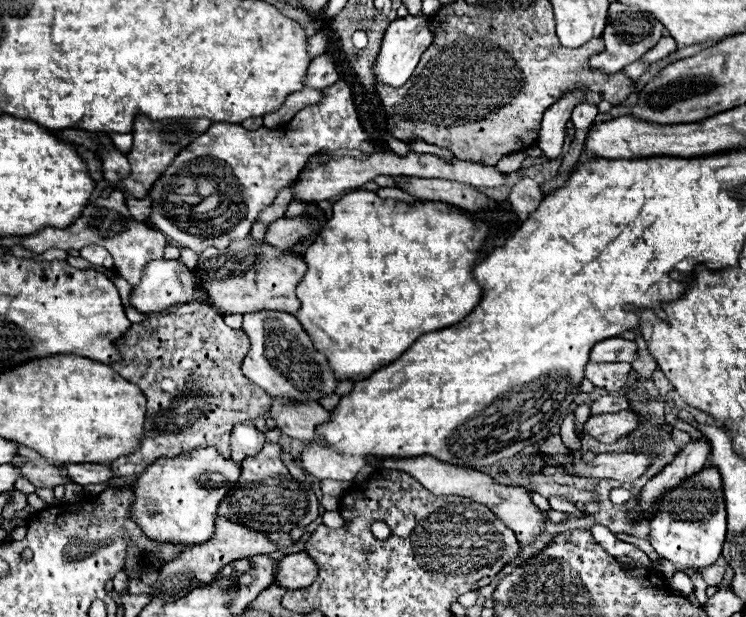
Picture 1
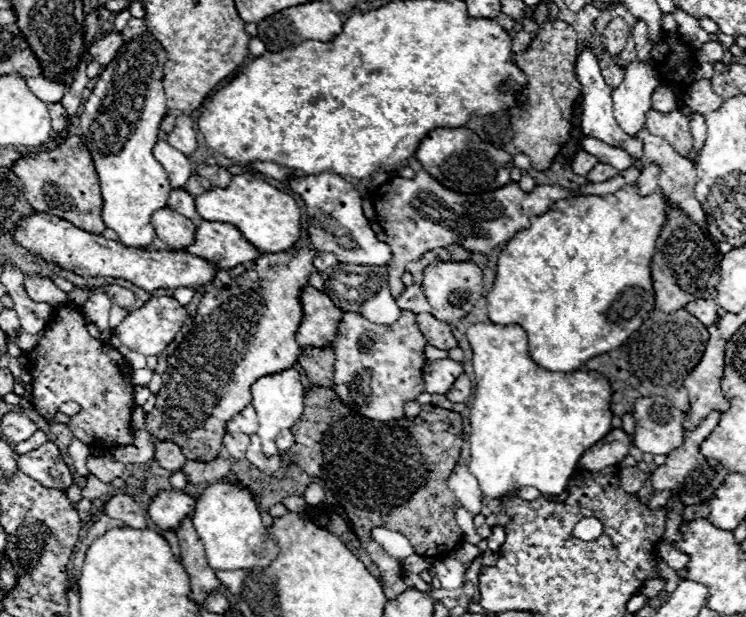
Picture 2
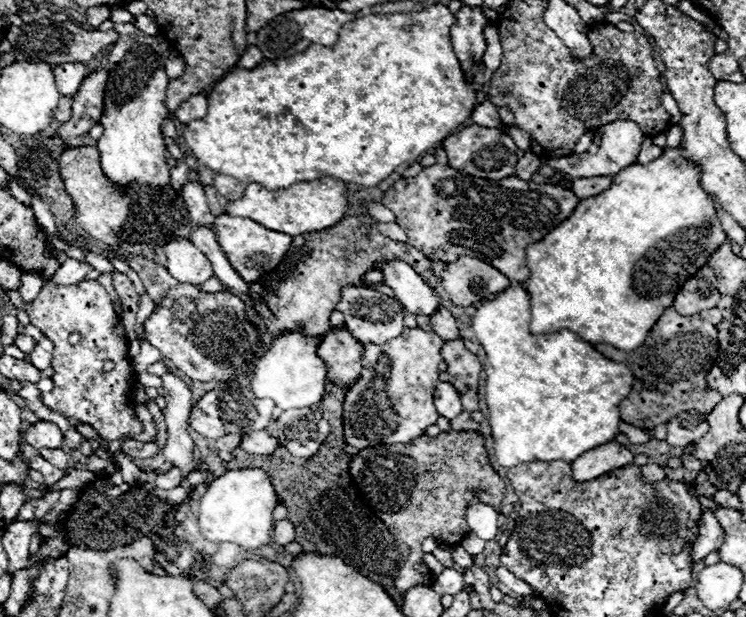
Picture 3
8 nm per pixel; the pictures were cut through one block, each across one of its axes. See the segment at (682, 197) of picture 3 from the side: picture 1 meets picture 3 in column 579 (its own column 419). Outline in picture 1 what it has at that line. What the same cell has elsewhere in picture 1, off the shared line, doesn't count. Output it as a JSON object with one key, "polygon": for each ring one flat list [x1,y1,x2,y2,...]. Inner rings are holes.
{"polygon":[[356,190,356,192,350,192,350,194,342,196,332,206,332,216,322,226,320,234,316,236,316,240,304,252,304,262,308,264,308,270,306,270,304,278,300,280,300,284,296,288,296,296,300,300,300,308,294,314,298,318,298,322,302,324,304,332,310,336,314,348,320,354,326,356,328,366,334,372,334,378,336,380,354,380,354,378,362,378,362,376,368,378,376,370,380,370,380,366,392,364,412,342,418,340,420,334,452,326,458,320,466,318,470,314,470,310,478,304,480,292,482,292,480,286,476,284,474,276,472,276,472,268,476,266,476,262,480,258,480,248,482,248,482,244,486,240,486,234,488,234,488,224,468,220,468,216,464,216,462,212,458,212,458,208,452,208,448,204,420,202,420,204,414,204,414,206,406,206,406,204,402,204,398,200,378,198,374,192,368,192,368,190]]}

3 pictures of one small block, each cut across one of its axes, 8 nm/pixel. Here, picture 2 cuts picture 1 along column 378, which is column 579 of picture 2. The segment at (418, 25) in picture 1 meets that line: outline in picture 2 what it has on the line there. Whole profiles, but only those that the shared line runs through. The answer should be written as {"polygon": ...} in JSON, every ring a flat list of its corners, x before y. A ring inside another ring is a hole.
{"polygon":[[586,44,586,48,578,54,576,58,576,66,574,66,574,74,578,78,578,82,582,84,582,94,584,94,584,100,582,100,582,134,586,138,596,138,596,140,602,140,606,144,612,144,612,146,618,146,622,150,626,150,630,156,634,156,636,160,640,160,644,156,644,144,642,140,638,138,632,138,628,136,616,122,614,118,614,104,612,104,612,88,606,84,604,76,602,76,602,70,598,66,598,58,594,54,594,48,592,44]]}

